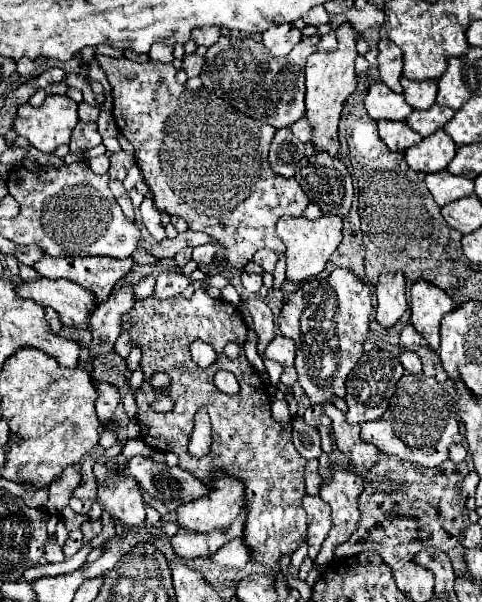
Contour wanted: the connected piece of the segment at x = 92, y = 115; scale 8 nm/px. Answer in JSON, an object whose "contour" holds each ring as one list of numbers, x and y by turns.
{"contour":[[81,102,79,104,79,120,89,120,89,122,97,122,99,118,99,108,97,106,91,106,87,102]]}

